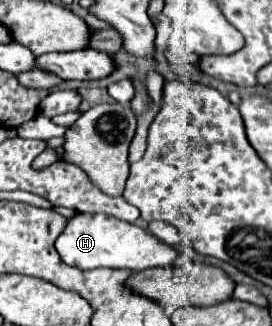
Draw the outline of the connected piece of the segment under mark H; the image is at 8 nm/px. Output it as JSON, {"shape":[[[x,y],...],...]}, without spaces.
{"shape":[[[77,213],[69,219],[65,231],[55,241],[57,253],[61,255],[63,263],[79,269],[127,269],[127,271],[143,271],[151,267],[171,267],[177,263],[179,251],[171,245],[159,241],[147,229],[137,225],[129,225],[127,221],[119,221],[109,215],[85,215]]]}

